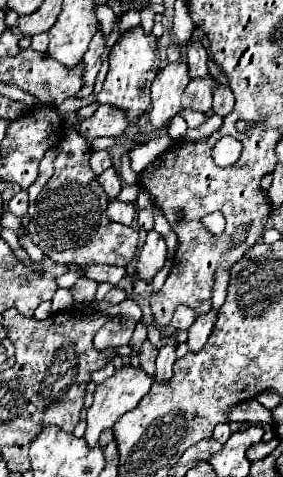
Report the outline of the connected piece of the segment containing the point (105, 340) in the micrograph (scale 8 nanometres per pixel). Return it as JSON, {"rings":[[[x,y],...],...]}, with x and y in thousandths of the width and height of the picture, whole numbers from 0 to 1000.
{"rings":[[[392,667],[329,709],[329,721],[343,734],[378,734],[378,730],[413,730],[435,721],[456,721],[470,692],[477,692],[477,671],[470,667]]]}

